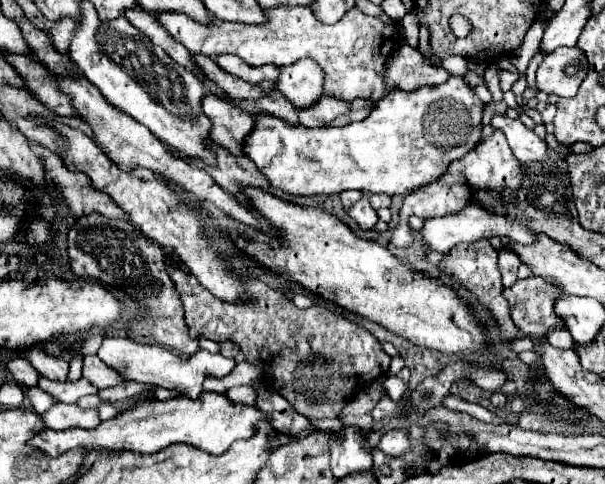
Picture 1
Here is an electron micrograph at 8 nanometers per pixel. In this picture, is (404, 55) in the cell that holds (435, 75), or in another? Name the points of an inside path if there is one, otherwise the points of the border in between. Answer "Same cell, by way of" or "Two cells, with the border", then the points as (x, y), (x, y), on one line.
Same cell, by way of (419, 70)

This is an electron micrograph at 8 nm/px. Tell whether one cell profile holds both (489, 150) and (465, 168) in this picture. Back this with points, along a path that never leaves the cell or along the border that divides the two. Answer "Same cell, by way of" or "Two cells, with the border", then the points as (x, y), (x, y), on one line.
Same cell, by way of (472, 169)

